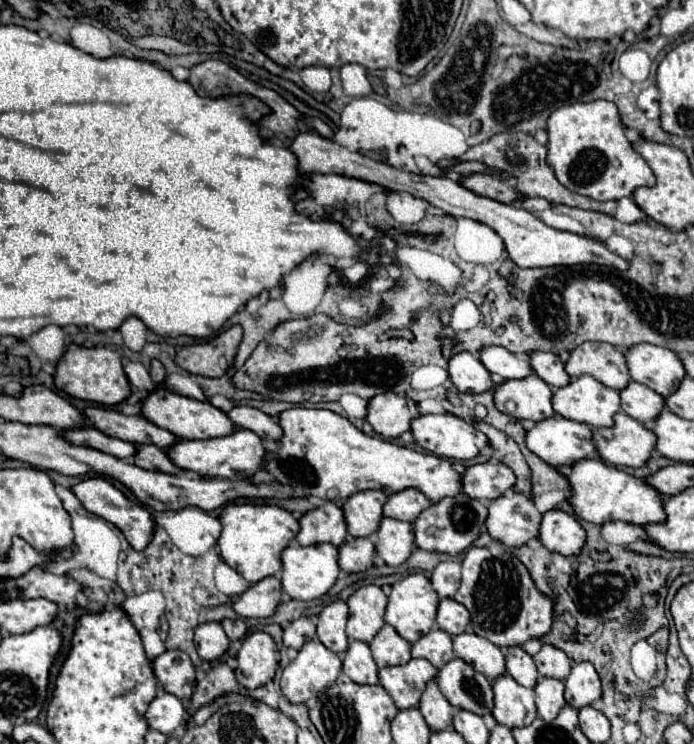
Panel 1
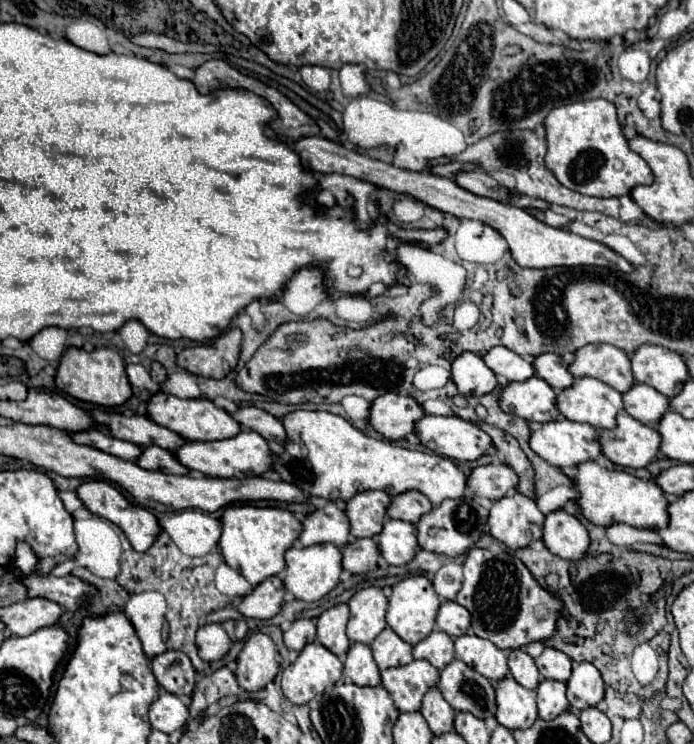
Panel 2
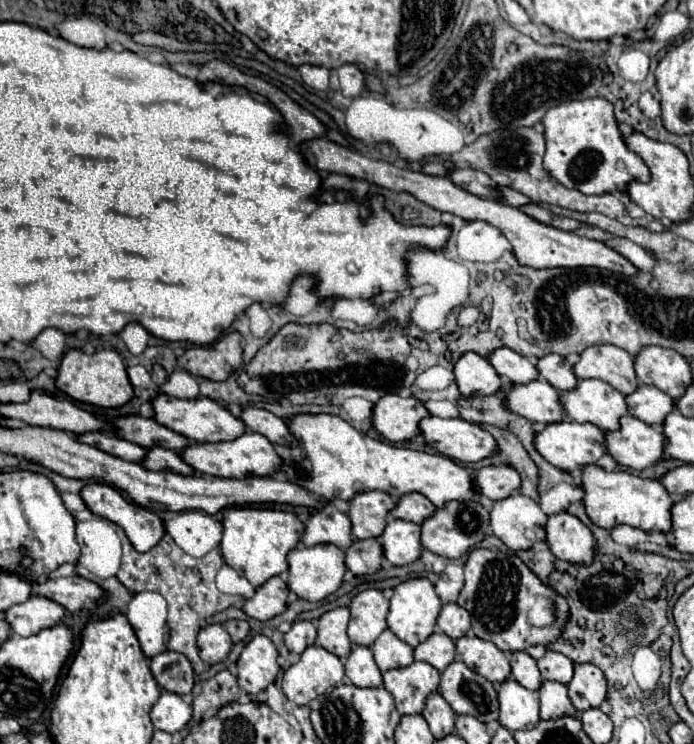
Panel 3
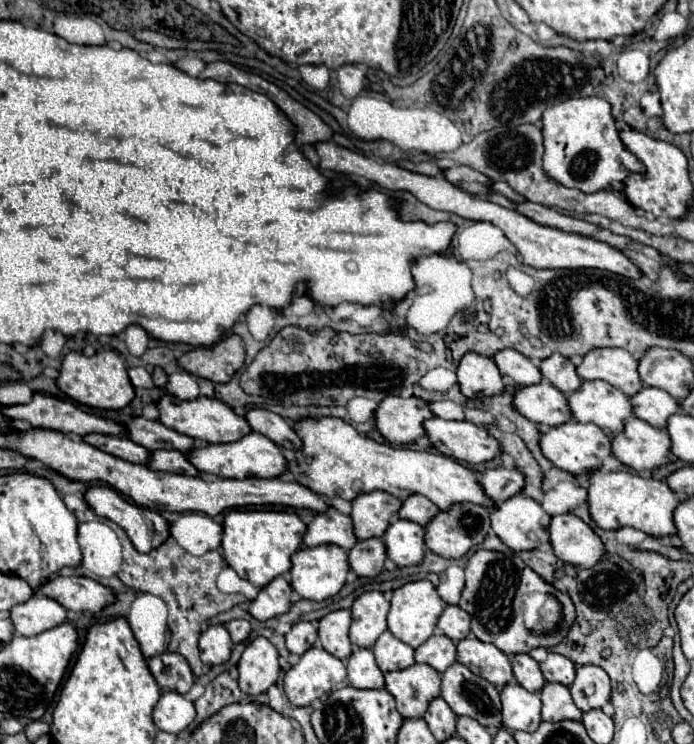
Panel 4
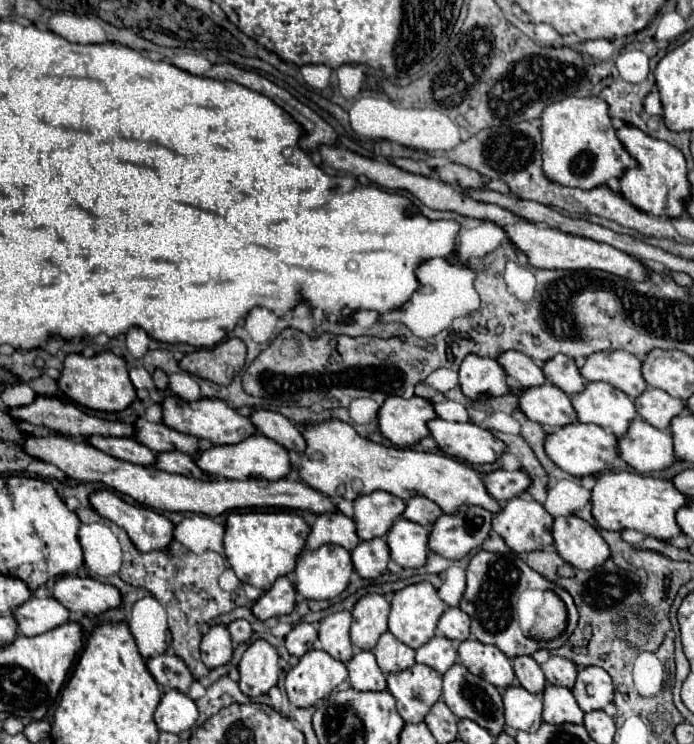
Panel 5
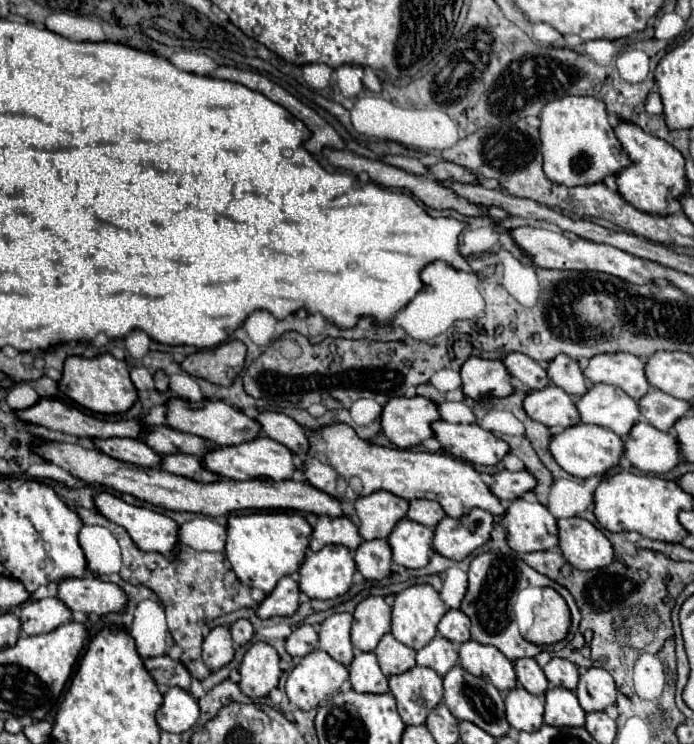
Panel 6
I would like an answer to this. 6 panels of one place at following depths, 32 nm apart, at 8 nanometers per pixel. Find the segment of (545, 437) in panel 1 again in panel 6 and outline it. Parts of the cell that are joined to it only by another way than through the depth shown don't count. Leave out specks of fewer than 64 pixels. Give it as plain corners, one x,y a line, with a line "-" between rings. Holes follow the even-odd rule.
578,424
552,436
550,452
568,474
586,480
592,476
602,476
610,468
616,468
624,456
624,442
608,428
602,428
596,424

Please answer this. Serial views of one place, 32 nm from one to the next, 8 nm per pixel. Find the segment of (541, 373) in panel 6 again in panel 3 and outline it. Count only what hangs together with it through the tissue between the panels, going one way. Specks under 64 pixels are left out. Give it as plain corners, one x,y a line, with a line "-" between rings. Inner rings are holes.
510,348
494,350
488,356
488,360
492,362
492,366
496,368
496,372
500,376
508,376
514,384
528,384
528,382
540,378
534,362
530,362
528,358
520,356
518,352
514,352

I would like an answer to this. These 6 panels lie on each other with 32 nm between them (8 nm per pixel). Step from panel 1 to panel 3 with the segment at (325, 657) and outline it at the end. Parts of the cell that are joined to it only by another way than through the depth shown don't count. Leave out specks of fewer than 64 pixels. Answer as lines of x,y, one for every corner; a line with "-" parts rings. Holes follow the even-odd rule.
308,646
300,660
296,664
292,664
282,678
282,690
288,696
288,700
296,706
304,706
308,702
312,702
314,698
322,696
328,688
334,688
340,680
344,678
344,664
340,662
340,658
336,658
334,654
330,654
328,650
324,650
322,646

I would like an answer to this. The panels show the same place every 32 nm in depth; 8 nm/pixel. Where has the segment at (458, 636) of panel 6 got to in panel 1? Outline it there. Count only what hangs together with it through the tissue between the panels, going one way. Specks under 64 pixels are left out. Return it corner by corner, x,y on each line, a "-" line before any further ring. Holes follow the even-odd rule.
450,598
440,600
438,616
436,616
436,626
440,630
448,632
450,636
458,636
458,634
466,632
468,624
470,624
470,614
462,604
458,604
456,600
450,600

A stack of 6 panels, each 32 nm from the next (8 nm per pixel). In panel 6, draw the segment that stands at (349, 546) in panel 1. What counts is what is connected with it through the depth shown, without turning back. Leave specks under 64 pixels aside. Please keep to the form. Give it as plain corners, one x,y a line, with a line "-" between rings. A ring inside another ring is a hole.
386,540
362,542
354,552
354,560
366,580
384,580
392,574
392,548

